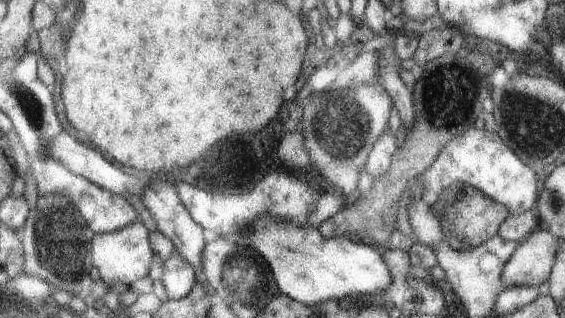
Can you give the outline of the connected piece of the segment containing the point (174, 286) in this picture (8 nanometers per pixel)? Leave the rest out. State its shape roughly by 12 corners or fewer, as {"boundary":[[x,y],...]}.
{"boundary":[[175,252],[163,257],[159,281],[167,299],[191,292],[193,268]]}

